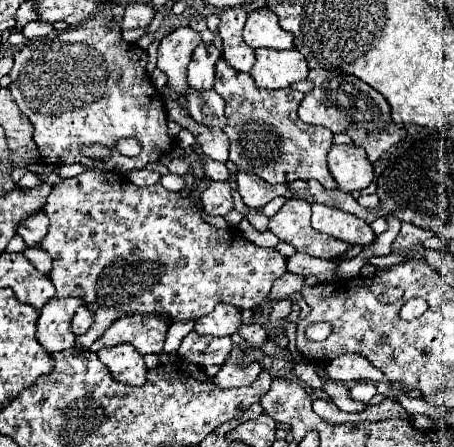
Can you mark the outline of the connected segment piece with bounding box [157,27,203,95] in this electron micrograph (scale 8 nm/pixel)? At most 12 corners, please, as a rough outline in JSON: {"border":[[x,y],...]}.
{"border":[[191,27],[167,33],[157,49],[157,69],[185,95],[187,65],[201,35]]}

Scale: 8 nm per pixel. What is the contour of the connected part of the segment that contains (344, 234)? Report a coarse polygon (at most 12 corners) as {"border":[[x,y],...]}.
{"border":[[313,203],[311,227],[361,247],[375,233],[363,219]]}

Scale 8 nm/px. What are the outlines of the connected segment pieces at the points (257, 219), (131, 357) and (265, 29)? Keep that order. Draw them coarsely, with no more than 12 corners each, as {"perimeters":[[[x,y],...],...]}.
{"perimeters":[[[249,211],[247,219],[257,231],[269,229],[269,217]],[[129,343],[97,351],[117,381],[145,383],[143,355]],[[269,9],[247,15],[243,39],[251,49],[291,49],[283,31]]]}

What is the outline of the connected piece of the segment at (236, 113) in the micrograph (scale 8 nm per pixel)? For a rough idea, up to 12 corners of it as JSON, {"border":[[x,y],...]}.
{"border":[[217,61],[229,161],[267,183],[315,179],[333,133],[295,89],[259,89]]}

